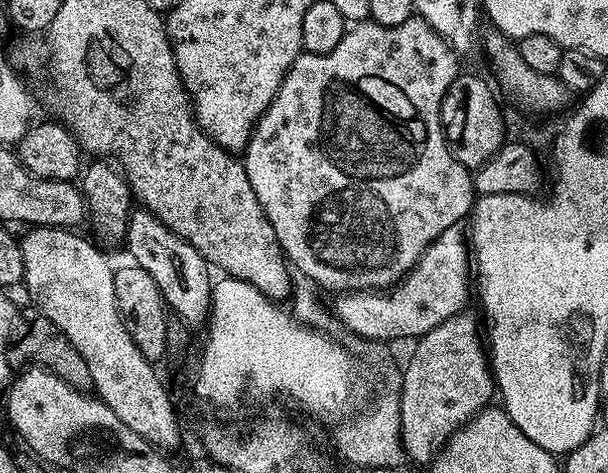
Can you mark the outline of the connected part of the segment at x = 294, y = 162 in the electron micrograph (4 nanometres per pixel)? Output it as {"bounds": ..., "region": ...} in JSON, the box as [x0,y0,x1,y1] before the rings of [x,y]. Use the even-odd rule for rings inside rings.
{"bounds":[242,17,474,293],"region":[[[411,17],[393,27],[373,21],[353,22],[334,49],[320,54],[301,53],[293,61],[278,93],[270,101],[263,117],[256,122],[242,155],[246,177],[250,177],[250,185],[254,188],[266,217],[270,225],[274,225],[274,233],[289,264],[299,274],[311,279],[317,288],[329,287],[332,293],[387,289],[408,274],[426,248],[436,240],[438,233],[469,218],[474,206],[473,172],[462,166],[450,153],[448,142],[444,139],[444,127],[440,124],[442,97],[446,97],[446,89],[450,89],[458,74],[456,58],[458,55],[452,44],[419,17]]]}

